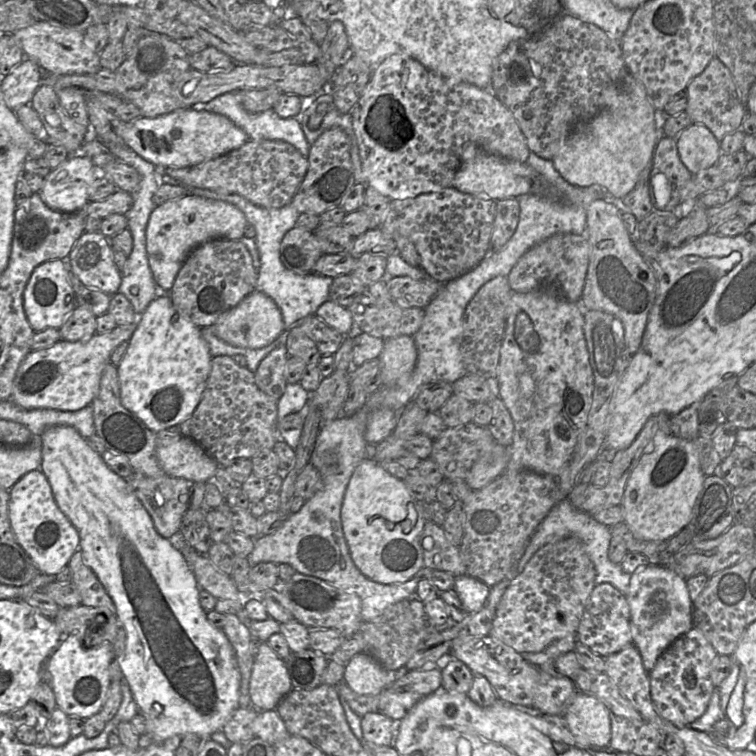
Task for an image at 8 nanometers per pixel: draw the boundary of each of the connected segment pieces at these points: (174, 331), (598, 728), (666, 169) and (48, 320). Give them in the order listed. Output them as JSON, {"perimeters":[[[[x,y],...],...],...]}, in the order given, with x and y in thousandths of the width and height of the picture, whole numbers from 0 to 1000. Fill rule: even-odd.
{"perimeters":[[[[209,386],[209,392],[183,418],[180,437],[156,485],[160,533],[205,573],[238,562],[265,533],[279,491],[279,478],[280,471],[265,434],[230,405],[224,388]]],[[[765,914],[743,948],[763,983],[780,989],[806,987],[806,942],[790,923]]],[[[878,180],[870,187],[860,237],[869,229],[880,230],[885,242],[886,261],[877,279],[892,279],[901,270],[901,253],[917,233],[899,210],[893,183]]],[[[67,344],[50,351],[44,357],[33,380],[30,389],[32,411],[45,439],[62,434],[79,435],[103,405],[102,393],[86,353],[87,344]]]]}

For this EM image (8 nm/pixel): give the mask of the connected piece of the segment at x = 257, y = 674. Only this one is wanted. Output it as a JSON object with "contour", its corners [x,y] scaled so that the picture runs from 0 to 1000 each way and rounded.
{"contour":[[[347,851],[335,873],[329,902],[332,934],[343,940],[364,939],[386,911],[377,874]]]}

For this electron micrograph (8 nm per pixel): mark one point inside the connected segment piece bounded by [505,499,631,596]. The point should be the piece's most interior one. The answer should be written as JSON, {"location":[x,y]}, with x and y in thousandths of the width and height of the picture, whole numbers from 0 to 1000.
{"location":[745,688]}

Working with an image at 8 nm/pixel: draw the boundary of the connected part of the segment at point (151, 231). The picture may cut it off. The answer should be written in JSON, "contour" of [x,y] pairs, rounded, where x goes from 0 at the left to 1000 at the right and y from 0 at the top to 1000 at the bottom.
{"contour":[[[247,259],[205,272],[194,298],[193,331],[197,353],[212,385],[226,385],[234,362],[255,329],[279,316],[316,317],[323,313],[327,296],[321,280],[308,270],[266,259]]]}

